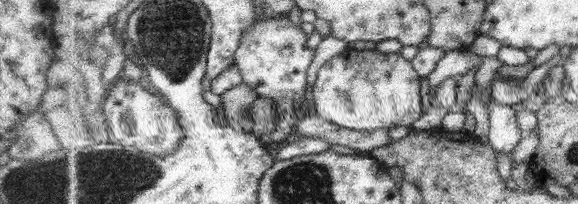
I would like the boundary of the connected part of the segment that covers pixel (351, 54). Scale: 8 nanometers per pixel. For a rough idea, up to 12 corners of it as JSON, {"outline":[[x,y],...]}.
{"outline":[[348,48],[313,88],[343,128],[422,117],[423,77],[401,53]]}

